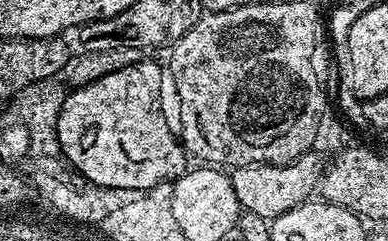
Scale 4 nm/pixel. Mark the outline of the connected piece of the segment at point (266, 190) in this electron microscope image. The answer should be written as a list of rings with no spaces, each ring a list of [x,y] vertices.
[[[309,152],[287,166],[267,166],[266,164],[246,164],[235,167],[230,177],[234,184],[234,196],[238,196],[241,211],[249,210],[254,216],[274,219],[282,216],[290,208],[300,206],[313,197],[322,173],[321,163],[316,163],[317,155]]]

